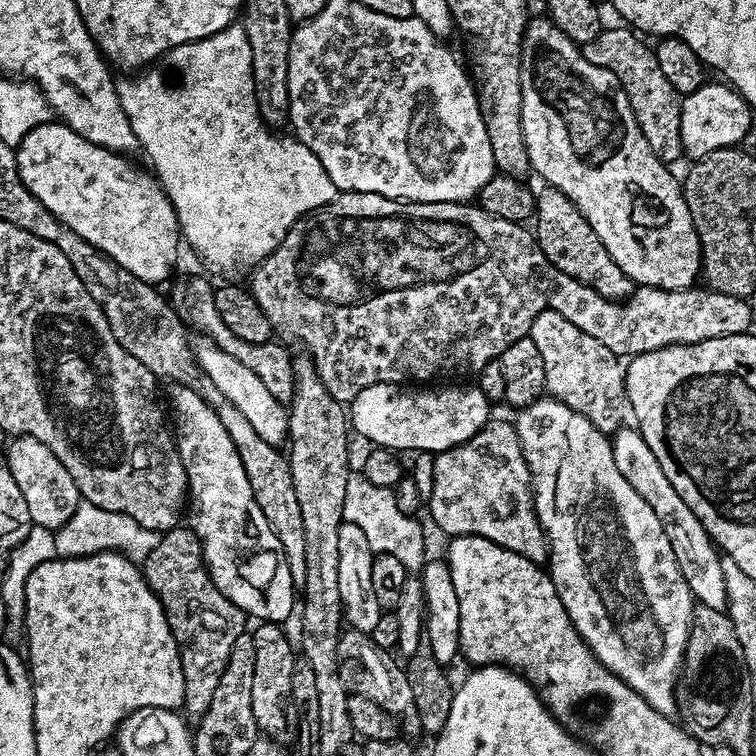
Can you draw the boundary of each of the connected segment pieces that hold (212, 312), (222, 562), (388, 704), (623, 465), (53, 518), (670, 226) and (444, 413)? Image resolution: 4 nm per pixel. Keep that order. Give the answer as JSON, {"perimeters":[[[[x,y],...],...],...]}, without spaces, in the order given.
{"perimeters":[[[[192,276],[189,280],[178,281],[172,288],[170,300],[176,312],[189,325],[192,323],[197,328],[195,331],[199,335],[209,336],[227,354],[230,354],[233,358],[238,358],[247,369],[258,374],[263,385],[270,390],[270,393],[274,394],[274,398],[278,402],[287,405],[291,401],[292,395],[296,393],[296,379],[294,378],[294,370],[292,369],[293,357],[291,355],[288,356],[287,350],[282,345],[276,344],[280,342],[251,344],[250,342],[242,342],[242,338],[230,334],[230,326],[226,326],[226,322],[222,322],[222,318],[218,314],[214,284],[211,284],[206,277]]],[[[176,386],[171,390],[172,412],[176,415],[174,432],[178,437],[182,466],[188,475],[190,512],[192,508],[190,527],[200,540],[204,551],[204,565],[208,567],[210,578],[231,604],[242,609],[245,617],[257,616],[257,621],[280,624],[292,612],[294,581],[286,562],[286,554],[282,554],[282,546],[278,538],[274,538],[274,530],[270,530],[270,524],[251,493],[250,481],[242,460],[238,458],[238,450],[230,434],[226,434],[226,426],[222,426],[218,414],[210,410],[210,406],[201,396],[194,394],[194,390],[189,388]]],[[[344,630],[341,631],[338,642],[338,662],[340,663],[340,677],[350,694],[360,695],[371,702],[376,702],[382,710],[396,718],[405,737],[413,738],[412,736],[421,735],[413,691],[410,690],[405,669],[395,655],[373,644],[365,633]]],[[[621,426],[611,437],[611,441],[614,466],[618,466],[622,478],[626,478],[626,482],[630,482],[630,486],[634,486],[634,490],[638,490],[642,498],[646,498],[646,506],[650,506],[650,510],[658,514],[658,522],[662,522],[662,530],[666,530],[670,546],[674,546],[674,558],[678,558],[678,566],[690,586],[693,597],[708,607],[723,609],[728,603],[728,595],[720,565],[722,556],[706,534],[702,522],[694,514],[694,510],[690,510],[690,506],[686,506],[686,502],[678,498],[678,490],[670,486],[670,478],[666,478],[662,466],[658,466],[654,450],[646,446],[639,430],[632,426]]],[[[17,436],[12,440],[13,444],[6,449],[10,472],[14,474],[14,482],[18,482],[18,490],[22,490],[22,498],[26,498],[26,510],[30,510],[30,518],[33,524],[43,528],[58,529],[74,514],[74,510],[82,497],[74,478],[70,478],[70,470],[54,458],[42,442],[33,436]]],[[[532,18],[524,27],[524,37],[520,43],[520,86],[522,88],[522,104],[520,106],[522,138],[526,144],[529,169],[533,173],[537,172],[544,179],[543,183],[547,187],[557,188],[559,192],[566,194],[566,198],[570,198],[570,202],[574,202],[574,206],[578,206],[578,210],[586,218],[586,222],[590,222],[594,234],[598,234],[602,246],[606,246],[610,258],[614,258],[614,262],[618,262],[618,266],[630,277],[633,285],[646,288],[665,288],[666,290],[682,290],[693,287],[702,276],[700,239],[694,230],[690,210],[686,206],[681,181],[678,176],[671,172],[673,169],[659,160],[654,154],[654,150],[650,150],[650,144],[646,142],[646,138],[634,118],[632,107],[624,91],[617,86],[615,74],[602,66],[594,66],[585,58],[578,45],[570,38],[566,38],[566,34],[562,34],[562,30],[558,30],[552,22],[546,18],[540,18],[540,20]]],[[[379,384],[366,386],[350,405],[350,428],[365,436],[369,445],[397,453],[445,452],[474,438],[489,423],[490,402],[479,386],[472,388],[432,388],[436,386],[401,386]]]]}

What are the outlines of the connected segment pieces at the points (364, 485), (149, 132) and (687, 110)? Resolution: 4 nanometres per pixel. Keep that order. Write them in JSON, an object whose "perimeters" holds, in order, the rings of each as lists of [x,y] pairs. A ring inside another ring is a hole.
{"perimeters":[[[[349,473],[346,482],[346,510],[355,518],[359,528],[366,536],[374,554],[388,553],[398,558],[410,574],[423,571],[427,561],[424,554],[424,532],[417,517],[408,516],[397,507],[396,494],[393,489],[375,486],[363,476],[363,473]]],[[[233,22],[225,26],[224,31],[216,32],[209,39],[206,40],[195,40],[189,44],[183,44],[181,48],[172,49],[170,55],[167,57],[166,63],[168,63],[168,69],[165,72],[148,72],[152,70],[144,70],[139,73],[140,80],[128,80],[119,89],[120,93],[120,103],[124,105],[124,109],[132,117],[132,125],[134,126],[134,134],[140,138],[140,148],[143,151],[148,151],[148,160],[153,164],[151,167],[154,169],[154,175],[161,184],[164,185],[164,192],[170,199],[172,199],[172,205],[176,211],[176,217],[180,223],[180,235],[182,237],[183,243],[188,244],[190,247],[196,251],[196,256],[200,260],[205,260],[212,268],[217,268],[220,272],[228,272],[231,268],[245,268],[245,270],[251,269],[253,266],[260,263],[261,260],[265,260],[267,256],[270,255],[275,248],[282,242],[282,238],[286,238],[286,234],[290,229],[292,229],[298,221],[307,216],[309,212],[315,212],[316,209],[326,206],[333,200],[333,198],[338,194],[338,189],[334,186],[334,182],[330,182],[330,174],[326,174],[326,170],[322,170],[322,162],[319,158],[311,152],[306,145],[300,143],[299,140],[293,138],[291,135],[280,136],[284,134],[277,134],[273,129],[269,128],[268,125],[262,122],[260,117],[260,111],[258,110],[258,102],[256,101],[256,95],[254,94],[254,74],[252,73],[252,67],[250,66],[250,42],[244,39],[244,25],[240,22]]],[[[706,82],[698,90],[687,93],[680,102],[680,147],[685,157],[700,160],[719,148],[735,148],[752,128],[753,109],[727,83]]]]}

